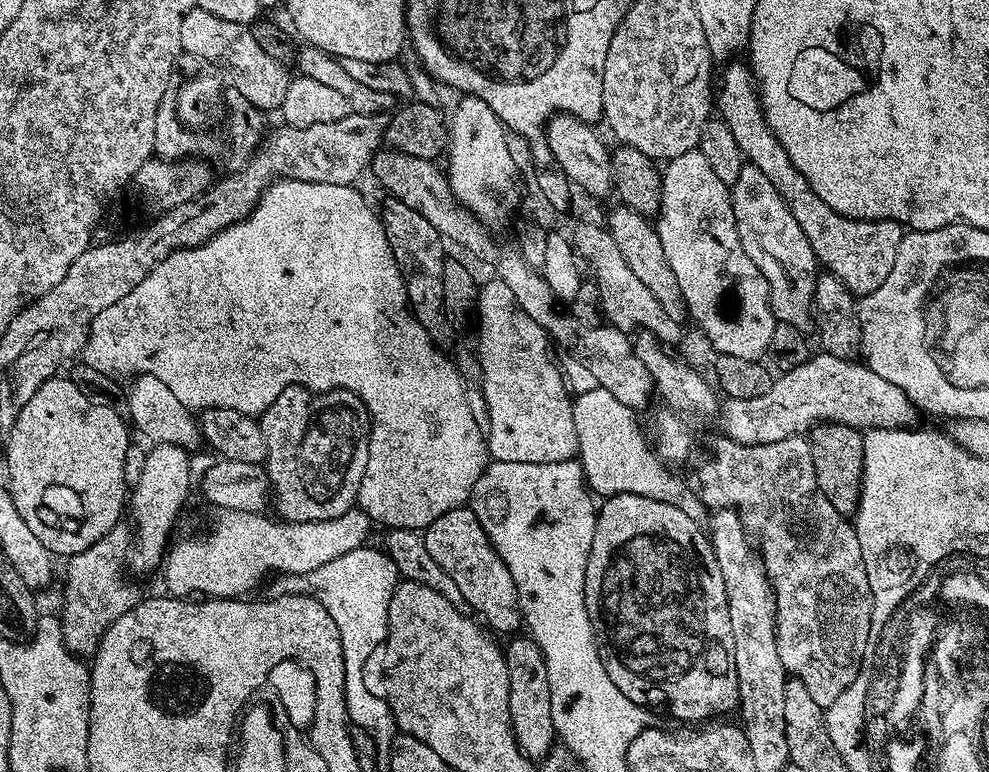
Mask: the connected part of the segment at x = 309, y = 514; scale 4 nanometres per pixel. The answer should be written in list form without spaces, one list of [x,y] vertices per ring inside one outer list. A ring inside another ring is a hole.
[[[287,384],[270,402],[270,406],[265,412],[261,412],[259,417],[262,438],[266,438],[266,458],[263,466],[268,471],[268,486],[270,489],[270,500],[276,504],[275,515],[281,520],[286,520],[290,524],[298,522],[322,522],[330,518],[338,518],[338,514],[346,514],[357,503],[360,494],[360,483],[362,474],[366,474],[366,458],[368,457],[368,434],[372,431],[372,422],[368,414],[368,407],[354,394],[345,388],[335,388],[329,392],[309,392],[307,388],[301,388],[295,384]]]

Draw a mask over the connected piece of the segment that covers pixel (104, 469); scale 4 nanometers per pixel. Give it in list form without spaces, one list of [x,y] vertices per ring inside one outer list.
[[[53,378],[42,386],[38,386],[38,391],[34,393],[34,398],[30,398],[30,402],[26,402],[26,406],[22,406],[22,410],[16,415],[16,421],[12,423],[11,429],[7,433],[7,436],[9,436],[8,481],[6,481],[6,487],[12,494],[12,501],[18,510],[18,514],[22,514],[26,526],[30,526],[30,530],[34,530],[34,535],[37,536],[38,542],[42,542],[42,546],[46,546],[46,550],[50,550],[53,557],[60,558],[61,556],[61,558],[67,558],[86,550],[86,546],[94,546],[94,542],[98,542],[98,538],[102,538],[102,534],[106,534],[114,525],[121,523],[122,513],[126,508],[126,487],[124,485],[123,471],[125,469],[127,448],[130,445],[130,438],[128,438],[128,430],[130,432],[130,428],[126,423],[125,417],[119,416],[114,410],[110,410],[110,406],[98,406],[94,402],[90,402],[90,398],[86,398],[86,394],[82,394],[82,390],[78,390],[78,386],[74,386],[72,379],[60,379]]]

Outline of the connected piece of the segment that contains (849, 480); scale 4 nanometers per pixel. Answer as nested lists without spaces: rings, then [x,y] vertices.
[[[817,424],[806,436],[810,446],[810,458],[814,462],[814,478],[818,478],[818,486],[826,498],[830,498],[830,506],[838,510],[845,518],[855,517],[856,507],[860,504],[860,491],[864,477],[864,437],[861,429],[851,428],[845,424]]]

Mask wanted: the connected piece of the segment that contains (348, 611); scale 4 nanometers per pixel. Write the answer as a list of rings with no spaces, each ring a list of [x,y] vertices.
[[[365,546],[358,550],[350,550],[350,554],[342,554],[342,558],[334,558],[334,562],[326,562],[326,566],[318,566],[318,570],[310,570],[306,574],[286,572],[269,579],[269,597],[273,596],[313,596],[334,618],[334,626],[338,626],[338,638],[346,642],[346,646],[368,646],[382,620],[388,620],[390,614],[390,598],[402,577],[398,566],[379,547]]]

